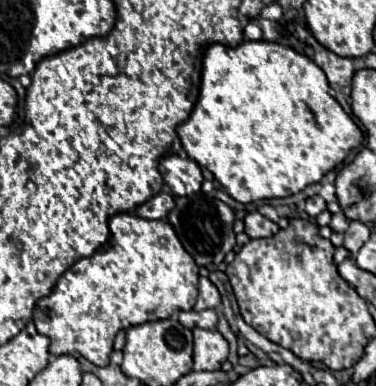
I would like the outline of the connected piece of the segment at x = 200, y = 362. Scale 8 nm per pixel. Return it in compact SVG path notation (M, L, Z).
M193 328L193 370L221 370L229 354L227 340L217 330Z

